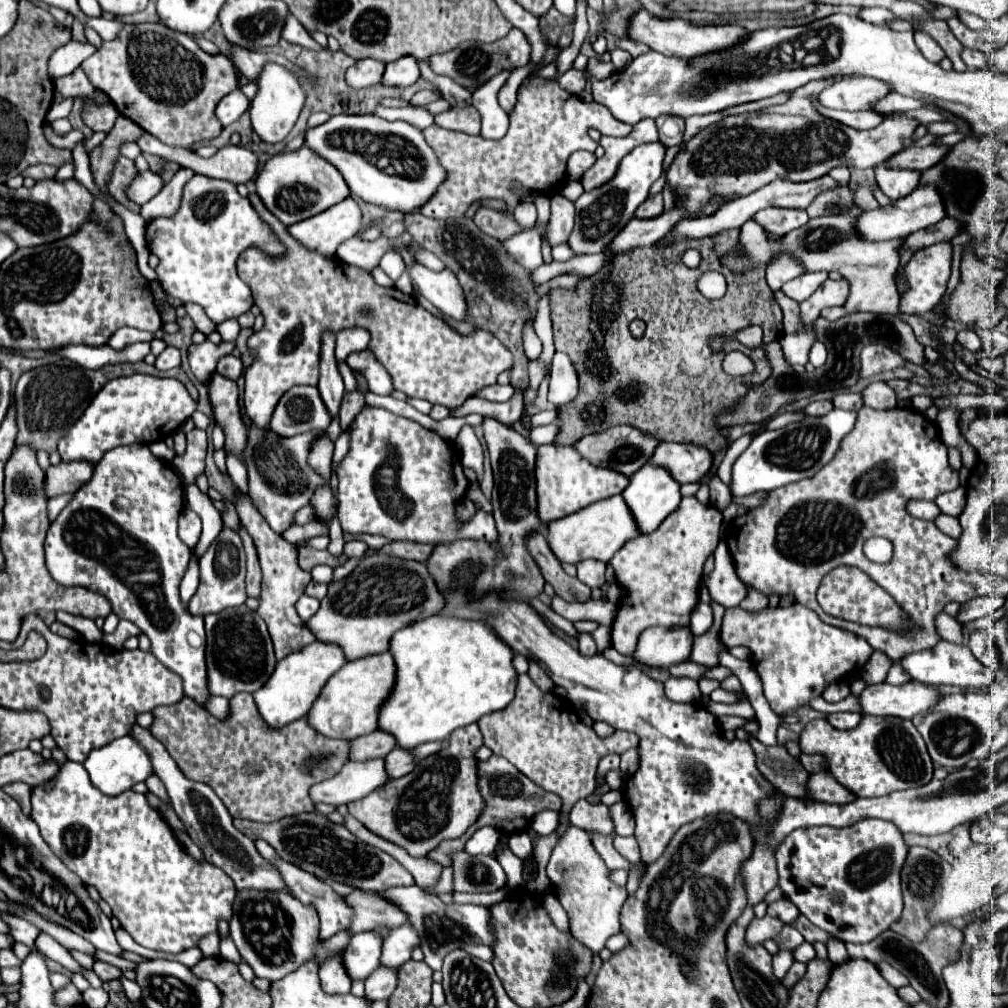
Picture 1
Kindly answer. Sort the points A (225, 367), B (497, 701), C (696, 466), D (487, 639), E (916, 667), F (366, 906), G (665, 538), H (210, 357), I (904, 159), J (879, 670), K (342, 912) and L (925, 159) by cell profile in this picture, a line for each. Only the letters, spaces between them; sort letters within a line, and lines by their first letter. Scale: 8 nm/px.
A
B D
C
E
F
G
H
I L
J
K

